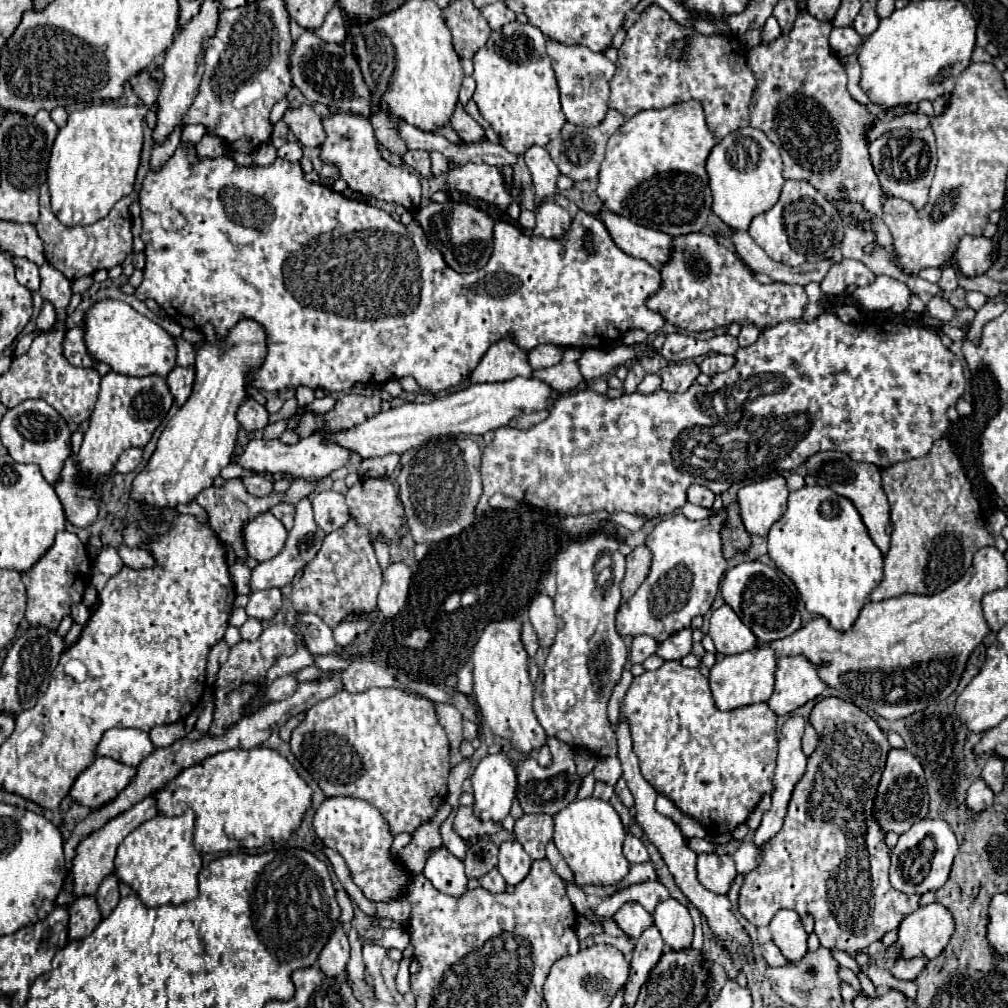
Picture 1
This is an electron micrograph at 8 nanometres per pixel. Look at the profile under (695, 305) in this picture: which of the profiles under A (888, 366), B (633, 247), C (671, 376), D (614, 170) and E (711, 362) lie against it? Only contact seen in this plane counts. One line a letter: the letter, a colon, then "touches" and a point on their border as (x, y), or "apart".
A: touches (781, 322)
B: touches (670, 253)
C: apart
D: touches (686, 234)
E: apart

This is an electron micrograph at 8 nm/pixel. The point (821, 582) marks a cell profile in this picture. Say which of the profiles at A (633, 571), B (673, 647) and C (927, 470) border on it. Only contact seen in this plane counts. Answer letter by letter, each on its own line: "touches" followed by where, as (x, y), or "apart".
A: apart
B: apart
C: touches (881, 580)

